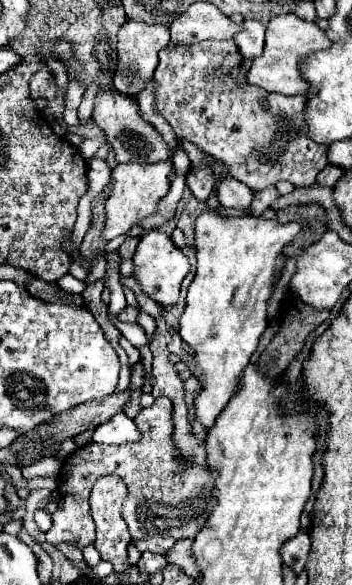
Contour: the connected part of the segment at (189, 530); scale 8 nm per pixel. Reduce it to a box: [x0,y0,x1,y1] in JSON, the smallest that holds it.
[45,397,215,553]

